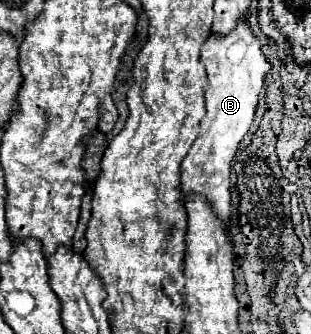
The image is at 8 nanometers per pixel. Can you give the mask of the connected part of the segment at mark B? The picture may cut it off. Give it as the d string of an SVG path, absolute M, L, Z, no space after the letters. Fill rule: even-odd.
M240 21L238 29L228 33L228 37L216 37L214 33L210 33L208 41L204 43L200 61L204 63L210 81L206 89L206 117L200 121L200 133L180 165L180 191L182 197L206 197L216 217L220 217L220 221L224 223L228 241L232 243L232 235L228 229L232 167L230 163L252 127L258 95L262 91L264 77L270 71L270 63L260 51L260 41L254 37L246 21Z

